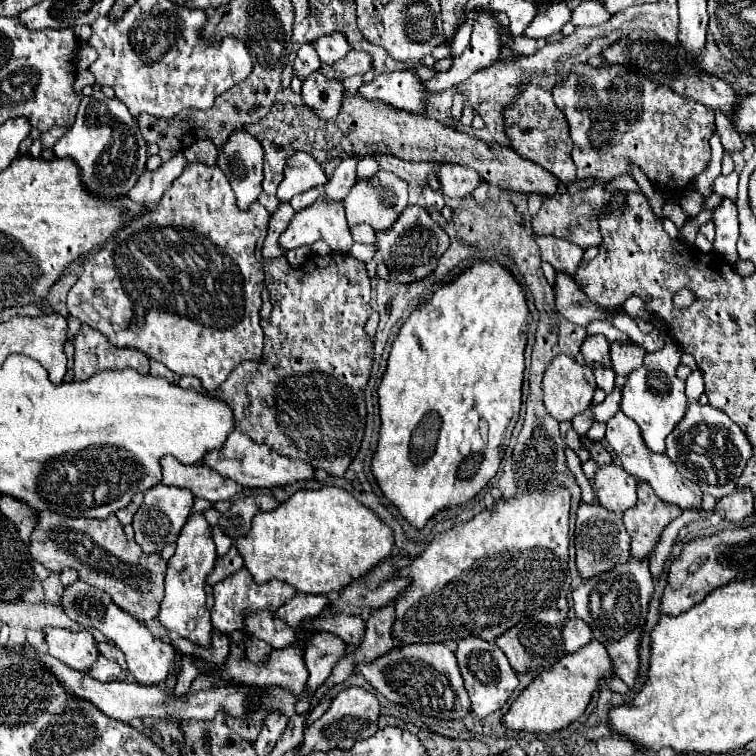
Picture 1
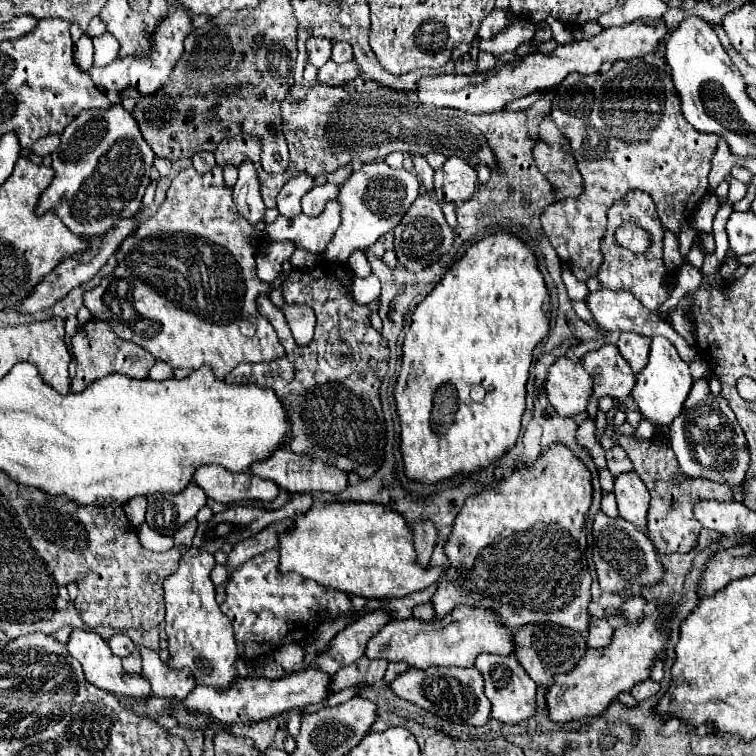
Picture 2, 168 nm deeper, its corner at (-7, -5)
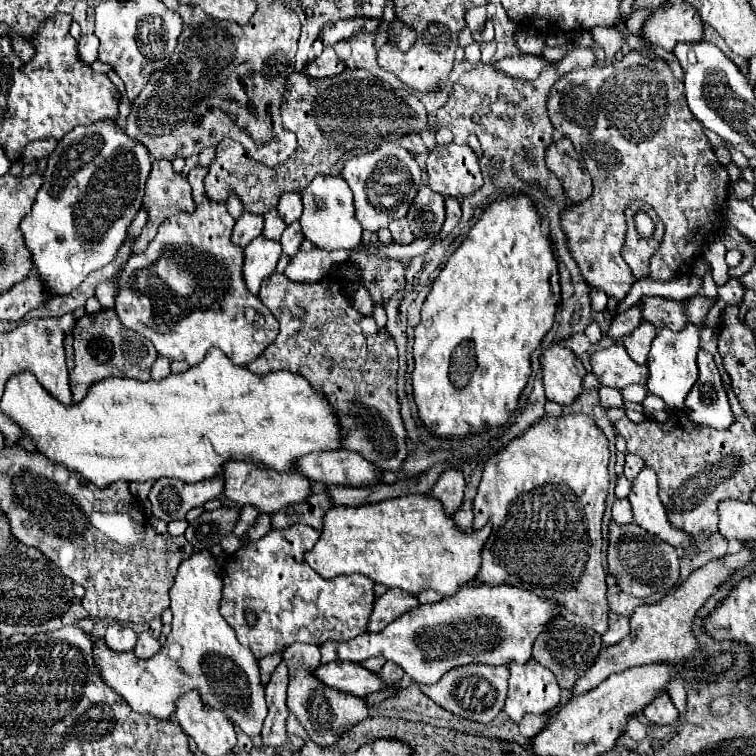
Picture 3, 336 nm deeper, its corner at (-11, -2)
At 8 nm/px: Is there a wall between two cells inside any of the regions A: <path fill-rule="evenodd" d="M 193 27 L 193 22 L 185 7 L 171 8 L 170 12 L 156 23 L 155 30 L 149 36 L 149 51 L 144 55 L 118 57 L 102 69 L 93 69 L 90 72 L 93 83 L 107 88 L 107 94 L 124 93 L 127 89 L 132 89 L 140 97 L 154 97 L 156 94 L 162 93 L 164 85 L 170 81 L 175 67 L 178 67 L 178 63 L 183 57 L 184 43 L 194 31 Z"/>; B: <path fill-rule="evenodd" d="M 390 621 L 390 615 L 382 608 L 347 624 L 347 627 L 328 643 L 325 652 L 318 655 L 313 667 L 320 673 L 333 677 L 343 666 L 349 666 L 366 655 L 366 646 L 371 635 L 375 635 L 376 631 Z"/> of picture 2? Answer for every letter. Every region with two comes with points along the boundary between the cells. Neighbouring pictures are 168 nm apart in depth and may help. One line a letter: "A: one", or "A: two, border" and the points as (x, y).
A: one
B: one

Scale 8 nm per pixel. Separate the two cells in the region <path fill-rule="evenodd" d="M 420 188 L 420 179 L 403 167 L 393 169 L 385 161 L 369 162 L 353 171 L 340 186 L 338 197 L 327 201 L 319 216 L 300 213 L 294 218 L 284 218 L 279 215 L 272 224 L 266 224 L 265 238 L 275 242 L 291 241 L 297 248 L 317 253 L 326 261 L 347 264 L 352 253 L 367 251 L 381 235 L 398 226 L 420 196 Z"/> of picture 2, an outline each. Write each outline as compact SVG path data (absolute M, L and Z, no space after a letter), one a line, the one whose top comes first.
M385 161L363 164L353 171L342 186L338 199L341 205L341 225L325 250L323 258L332 263L348 263L356 251L367 251L381 235L394 230L403 215L411 209L420 196L421 183L418 177L408 170L390 168Z
M336 197L326 202L324 210L319 216L310 217L300 213L294 218L284 218L279 215L272 224L266 224L264 233L267 240L275 242L291 241L297 245L297 248L309 250L309 252L317 253L318 256L323 257L327 245L329 245L331 239L335 237L340 225L341 205L338 197Z

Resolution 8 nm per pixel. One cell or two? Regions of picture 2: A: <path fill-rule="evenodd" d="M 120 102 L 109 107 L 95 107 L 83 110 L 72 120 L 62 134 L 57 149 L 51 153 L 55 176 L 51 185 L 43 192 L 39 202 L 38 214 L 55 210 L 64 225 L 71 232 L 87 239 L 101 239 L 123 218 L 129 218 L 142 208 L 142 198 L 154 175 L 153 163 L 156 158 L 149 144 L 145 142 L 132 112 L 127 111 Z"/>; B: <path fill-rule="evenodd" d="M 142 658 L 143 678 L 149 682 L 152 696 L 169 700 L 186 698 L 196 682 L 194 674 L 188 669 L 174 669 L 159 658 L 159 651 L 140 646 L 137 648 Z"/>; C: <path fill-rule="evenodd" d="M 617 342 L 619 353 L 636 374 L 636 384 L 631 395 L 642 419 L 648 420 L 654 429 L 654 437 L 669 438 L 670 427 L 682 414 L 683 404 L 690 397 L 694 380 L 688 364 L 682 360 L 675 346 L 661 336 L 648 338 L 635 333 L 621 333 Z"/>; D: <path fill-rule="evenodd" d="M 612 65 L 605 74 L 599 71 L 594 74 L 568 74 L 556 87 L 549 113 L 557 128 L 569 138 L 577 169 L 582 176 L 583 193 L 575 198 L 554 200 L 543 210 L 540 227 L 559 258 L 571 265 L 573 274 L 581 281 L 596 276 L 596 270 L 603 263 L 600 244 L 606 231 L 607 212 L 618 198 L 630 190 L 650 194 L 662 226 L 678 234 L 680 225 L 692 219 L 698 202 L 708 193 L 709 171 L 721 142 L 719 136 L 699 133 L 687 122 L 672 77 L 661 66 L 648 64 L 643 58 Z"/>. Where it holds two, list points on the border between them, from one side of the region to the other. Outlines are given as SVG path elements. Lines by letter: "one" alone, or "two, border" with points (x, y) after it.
A: one
B: one
C: two, border (652, 339), (649, 344), (648, 362), (636, 375)
D: one

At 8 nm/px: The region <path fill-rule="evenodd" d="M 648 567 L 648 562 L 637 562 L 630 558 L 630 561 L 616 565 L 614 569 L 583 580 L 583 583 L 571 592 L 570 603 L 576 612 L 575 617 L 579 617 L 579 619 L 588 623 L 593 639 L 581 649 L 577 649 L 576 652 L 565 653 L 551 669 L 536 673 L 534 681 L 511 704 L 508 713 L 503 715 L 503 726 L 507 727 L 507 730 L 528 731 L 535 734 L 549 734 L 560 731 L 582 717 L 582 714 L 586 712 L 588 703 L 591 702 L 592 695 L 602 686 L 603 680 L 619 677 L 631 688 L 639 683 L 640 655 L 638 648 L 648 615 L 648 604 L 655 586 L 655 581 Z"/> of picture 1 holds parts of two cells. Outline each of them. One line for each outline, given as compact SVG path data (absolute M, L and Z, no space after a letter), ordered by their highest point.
M630 558L630 561L616 565L614 569L583 580L583 583L571 592L570 603L576 612L575 617L588 623L593 639L600 641L600 644L604 644L608 650L615 669L615 677L622 679L631 688L639 683L638 648L648 615L648 604L655 586L648 567L648 562L637 562Z
M592 639L590 643L584 645L581 649L577 649L576 652L565 653L551 669L536 673L534 681L511 704L510 710L507 711L508 713L503 715L503 726L507 727L507 730L528 731L535 734L549 734L565 729L565 727L582 717L582 714L586 712L588 703L591 702L590 699L592 699L594 692L602 686L603 680L611 677L615 677L615 669L608 650L606 650L604 644L600 644L600 641Z

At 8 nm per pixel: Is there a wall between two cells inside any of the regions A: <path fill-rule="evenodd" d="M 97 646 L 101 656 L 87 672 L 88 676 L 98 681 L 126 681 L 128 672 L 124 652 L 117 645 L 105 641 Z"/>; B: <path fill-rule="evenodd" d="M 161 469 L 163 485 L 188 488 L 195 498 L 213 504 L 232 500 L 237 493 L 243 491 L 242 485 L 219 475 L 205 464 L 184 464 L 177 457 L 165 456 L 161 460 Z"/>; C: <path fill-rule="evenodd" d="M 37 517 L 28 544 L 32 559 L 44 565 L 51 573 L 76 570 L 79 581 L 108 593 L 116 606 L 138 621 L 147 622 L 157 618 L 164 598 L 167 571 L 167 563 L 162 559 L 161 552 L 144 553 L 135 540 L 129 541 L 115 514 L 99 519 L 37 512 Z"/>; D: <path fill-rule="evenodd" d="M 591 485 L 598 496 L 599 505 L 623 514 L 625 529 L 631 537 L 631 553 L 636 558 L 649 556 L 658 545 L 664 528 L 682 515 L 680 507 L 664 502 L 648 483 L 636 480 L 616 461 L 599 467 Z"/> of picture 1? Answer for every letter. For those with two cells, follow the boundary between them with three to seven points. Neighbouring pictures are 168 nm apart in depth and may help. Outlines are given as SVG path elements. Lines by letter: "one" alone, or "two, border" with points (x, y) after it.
A: two, border (101, 656), (114, 660), (126, 670)
B: one
C: one
D: two, border (637, 480), (637, 500), (623, 514)

